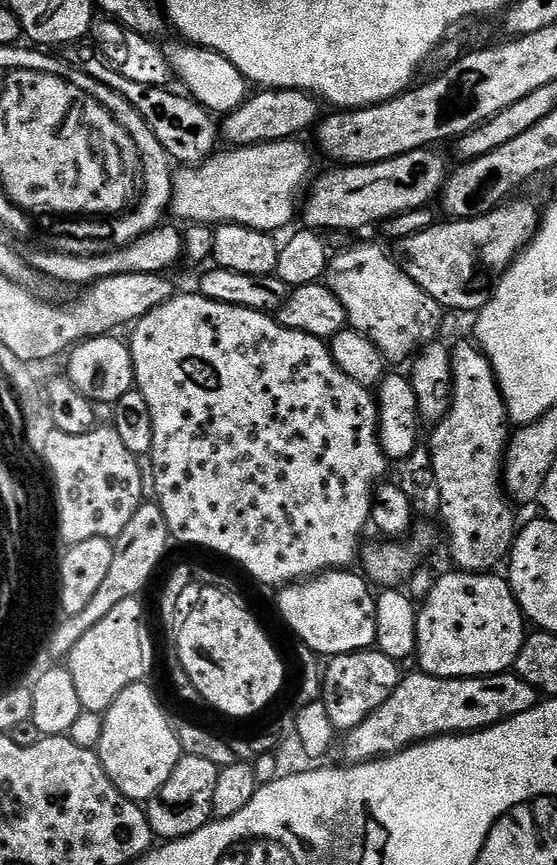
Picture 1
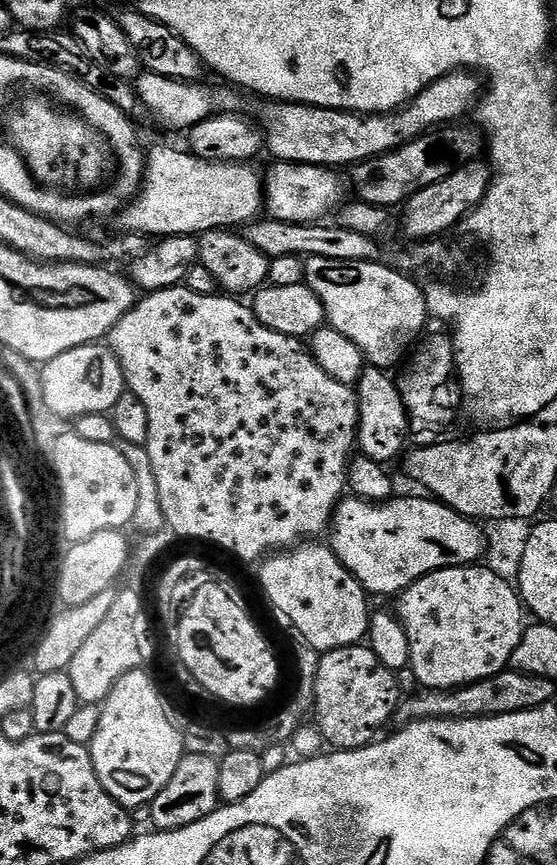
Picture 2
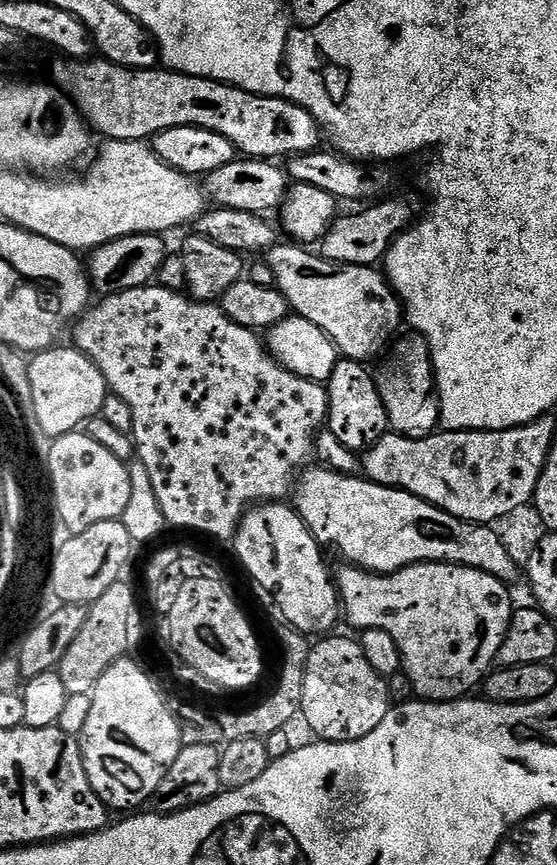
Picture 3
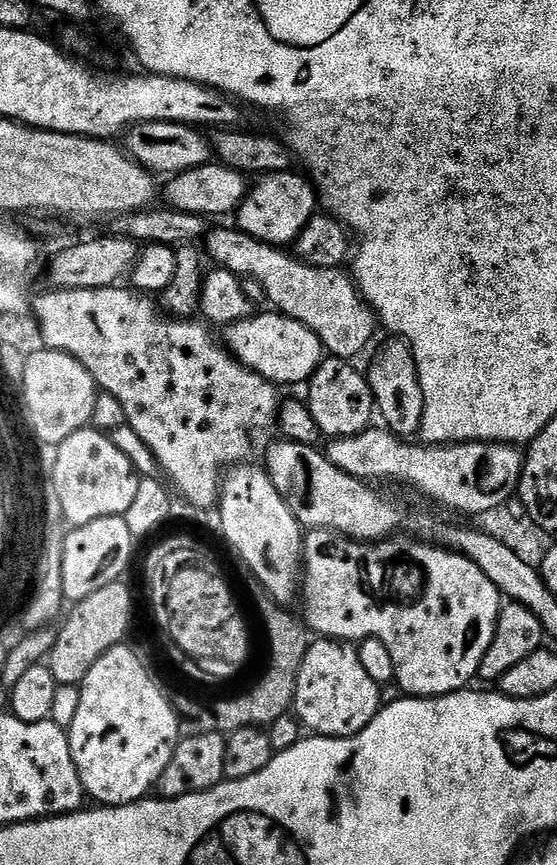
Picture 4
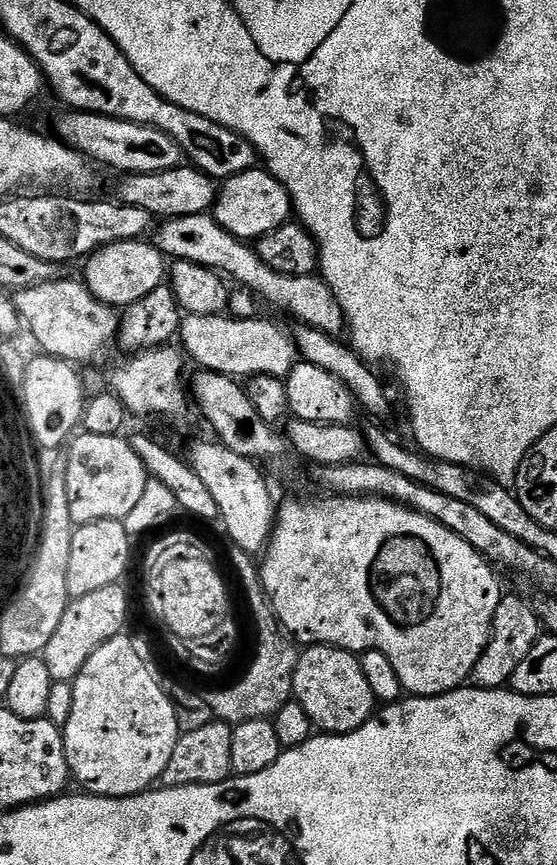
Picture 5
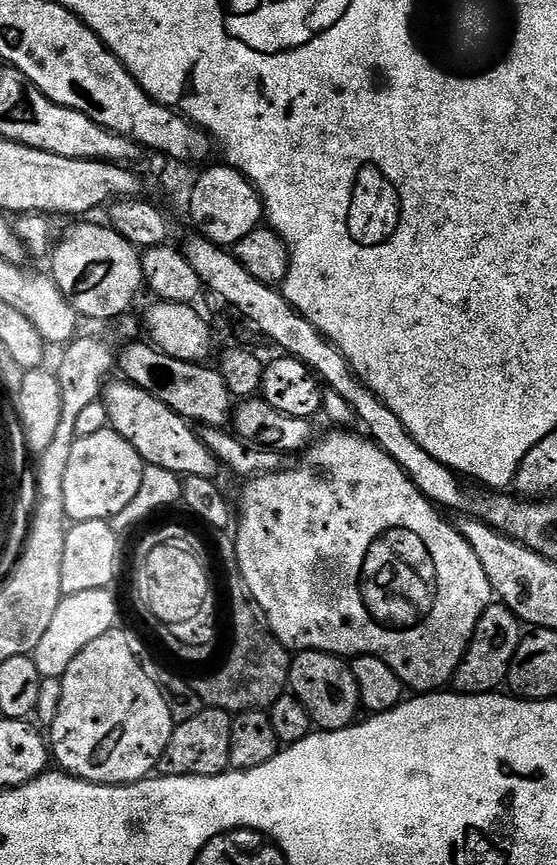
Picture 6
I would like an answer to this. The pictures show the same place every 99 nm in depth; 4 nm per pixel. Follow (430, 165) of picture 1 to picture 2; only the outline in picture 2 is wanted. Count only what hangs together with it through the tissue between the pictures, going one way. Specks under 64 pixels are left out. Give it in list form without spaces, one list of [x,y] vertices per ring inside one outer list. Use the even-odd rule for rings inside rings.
[[[273,163],[273,168],[263,173],[262,187],[264,190],[263,207],[267,215],[274,220],[287,224],[314,224],[337,211],[345,199],[344,188],[335,171],[320,168],[316,164],[285,164]]]

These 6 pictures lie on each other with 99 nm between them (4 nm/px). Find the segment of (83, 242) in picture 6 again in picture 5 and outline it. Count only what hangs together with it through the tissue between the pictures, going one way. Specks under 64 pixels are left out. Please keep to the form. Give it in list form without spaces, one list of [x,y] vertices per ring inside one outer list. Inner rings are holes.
[[[143,239],[123,240],[105,248],[99,248],[87,257],[84,266],[82,280],[92,292],[92,296],[98,298],[103,304],[111,304],[116,310],[127,308],[129,304],[138,302],[138,298],[146,298],[150,290],[154,290],[166,280],[165,256],[158,251],[155,243],[145,242]]]

